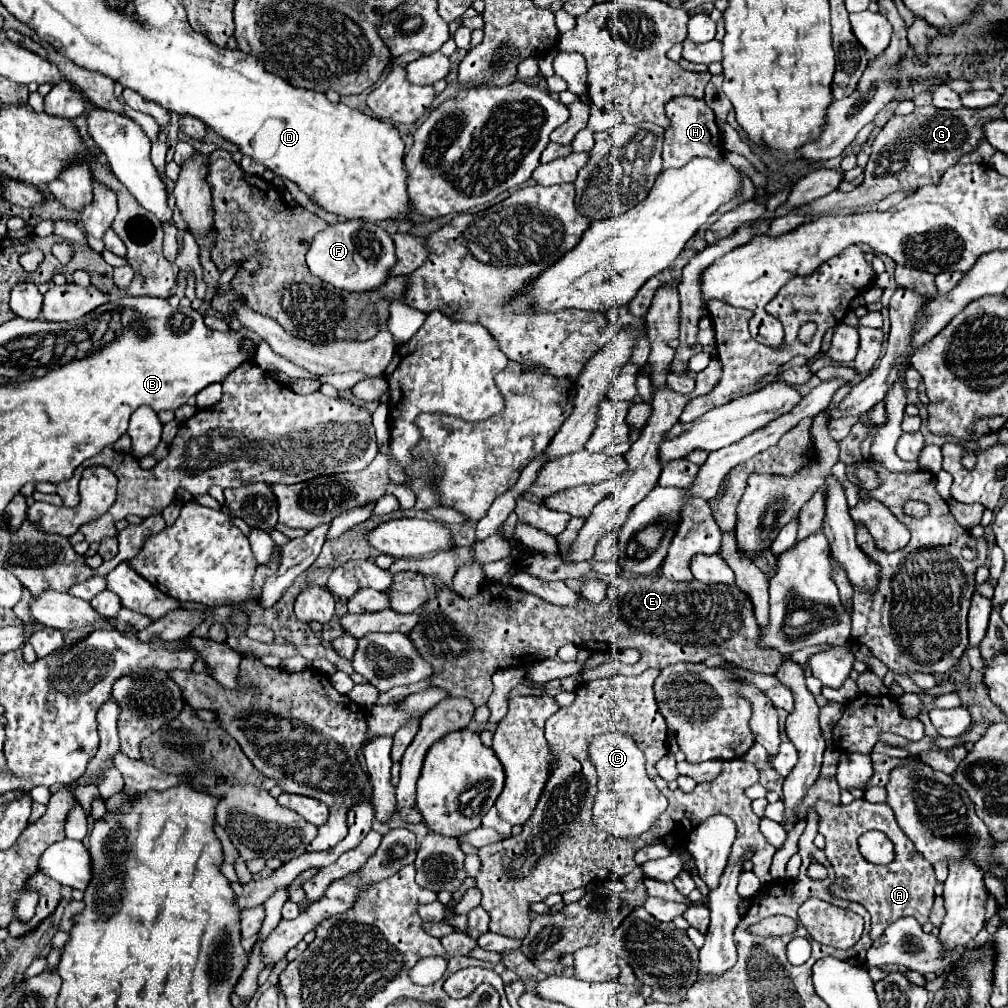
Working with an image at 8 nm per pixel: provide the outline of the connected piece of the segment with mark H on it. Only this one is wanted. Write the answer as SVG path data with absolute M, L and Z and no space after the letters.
M671 98L665 104L665 112L671 120L671 126L665 130L663 168L681 168L695 156L717 158L723 152L722 135L717 120L704 99Z

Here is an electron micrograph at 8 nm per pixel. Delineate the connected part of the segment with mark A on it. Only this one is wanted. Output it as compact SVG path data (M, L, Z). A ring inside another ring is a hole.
M853 800L849 806L843 804L827 804L817 802L817 812L821 816L819 832L825 836L825 856L833 864L837 878L831 886L835 896L841 896L843 900L853 900L865 906L865 910L871 914L871 932L869 936L877 940L887 924L893 924L897 918L913 916L919 924L925 924L931 916L933 898L935 898L935 874L929 860L923 860L919 856L917 848L903 836L903 830L899 828L891 808L887 804L871 804L867 800ZM867 830L881 830L889 836L889 840L895 844L895 860L889 866L873 866L871 862L863 860L857 838Z

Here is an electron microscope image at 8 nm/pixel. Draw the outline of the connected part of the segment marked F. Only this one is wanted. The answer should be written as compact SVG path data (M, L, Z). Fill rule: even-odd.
M345 220L335 226L327 226L313 238L307 252L307 266L317 278L333 284L335 288L347 292L371 292L381 288L381 284L391 276L391 268L395 266L395 244L375 222Z

